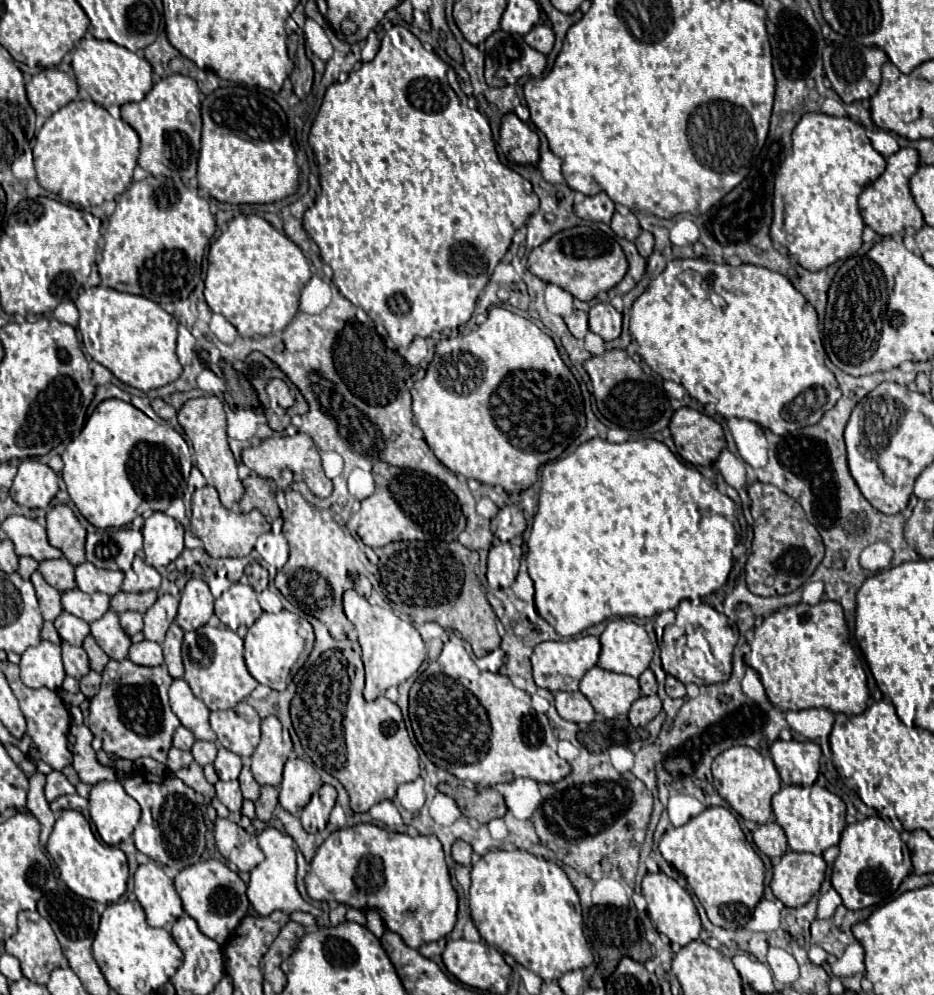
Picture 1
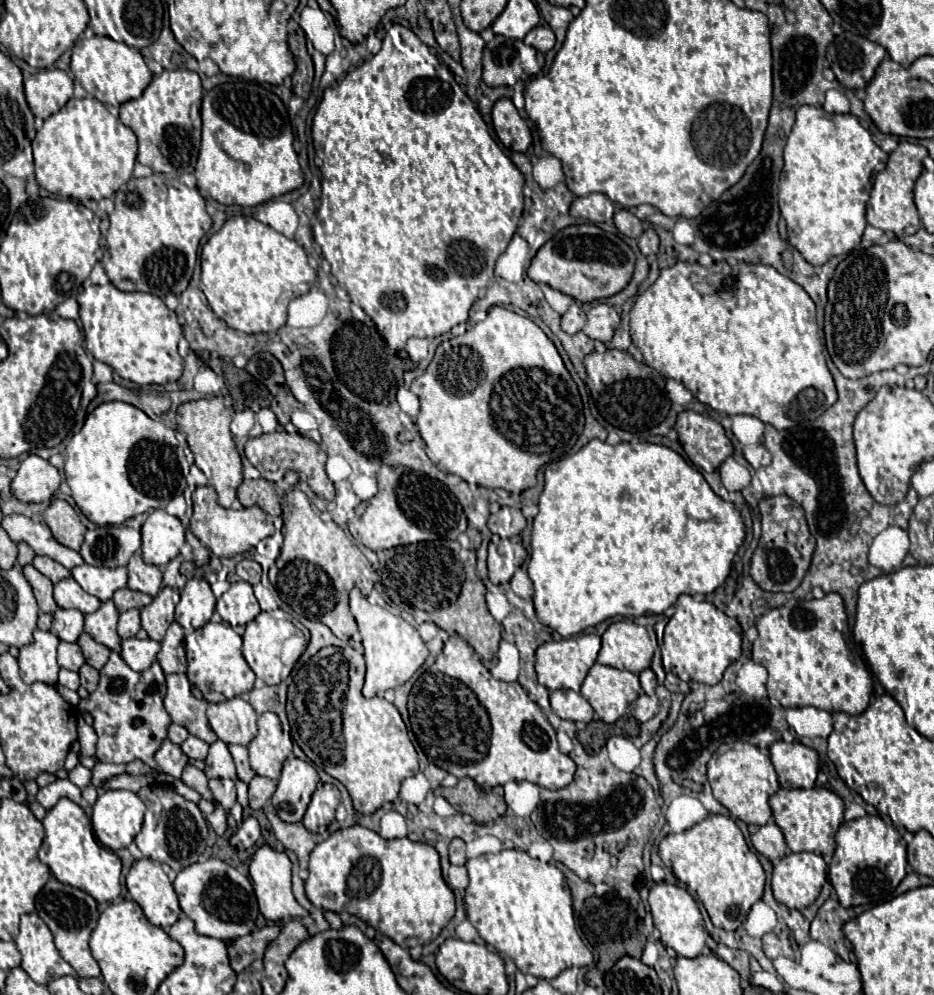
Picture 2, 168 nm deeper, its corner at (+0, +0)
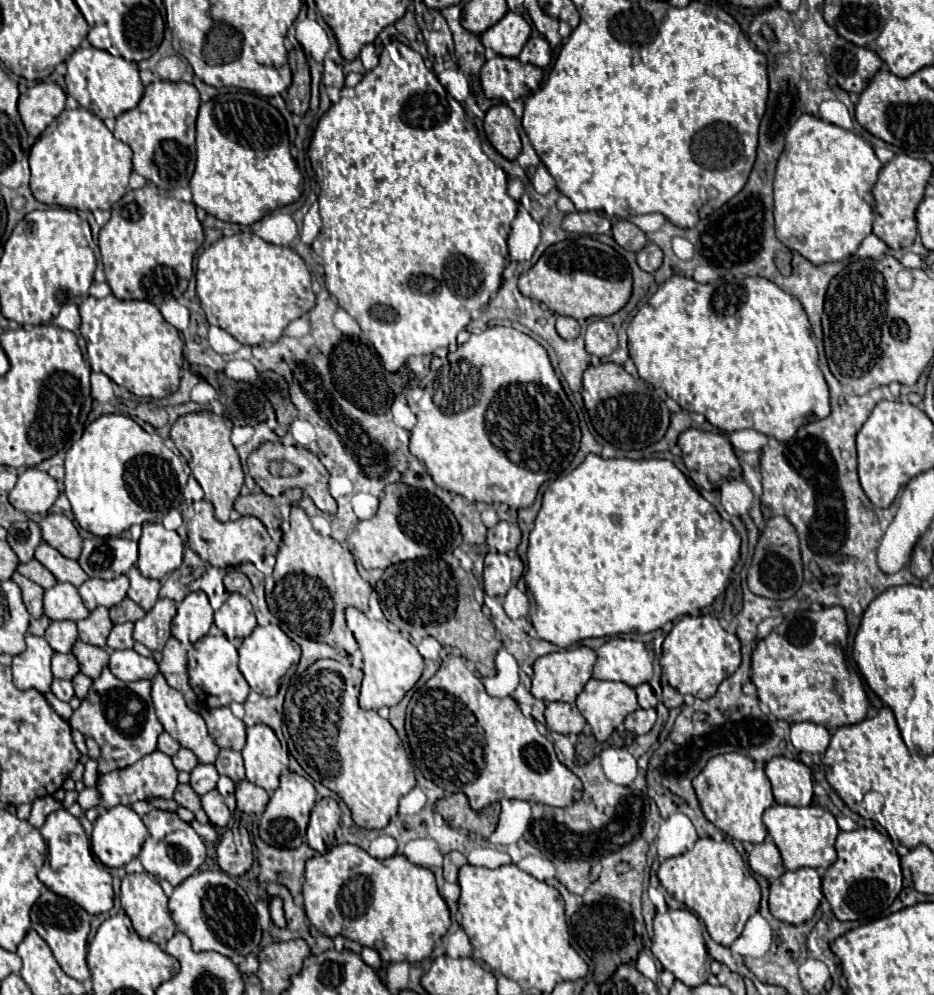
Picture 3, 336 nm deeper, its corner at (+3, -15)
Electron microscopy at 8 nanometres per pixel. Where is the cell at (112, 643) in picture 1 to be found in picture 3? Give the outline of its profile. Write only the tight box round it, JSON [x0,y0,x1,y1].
[77,608,113,648]

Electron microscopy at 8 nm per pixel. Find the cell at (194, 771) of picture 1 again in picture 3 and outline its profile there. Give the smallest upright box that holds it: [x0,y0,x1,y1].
[173,784,209,824]

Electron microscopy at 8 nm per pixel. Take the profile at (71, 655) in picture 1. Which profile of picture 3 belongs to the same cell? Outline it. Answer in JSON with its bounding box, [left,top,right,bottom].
[51,652,79,680]

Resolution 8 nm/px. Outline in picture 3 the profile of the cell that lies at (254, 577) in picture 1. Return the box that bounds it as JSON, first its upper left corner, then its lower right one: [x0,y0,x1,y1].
[223,570,251,594]

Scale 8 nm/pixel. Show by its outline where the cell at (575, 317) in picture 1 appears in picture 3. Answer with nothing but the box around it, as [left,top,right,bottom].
[557,316,579,340]

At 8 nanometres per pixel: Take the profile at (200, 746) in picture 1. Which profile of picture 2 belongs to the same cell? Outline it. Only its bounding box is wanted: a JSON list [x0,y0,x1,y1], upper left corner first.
[182,737,208,759]

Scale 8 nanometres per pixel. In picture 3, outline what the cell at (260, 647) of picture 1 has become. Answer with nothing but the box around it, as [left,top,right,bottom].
[239,624,301,696]

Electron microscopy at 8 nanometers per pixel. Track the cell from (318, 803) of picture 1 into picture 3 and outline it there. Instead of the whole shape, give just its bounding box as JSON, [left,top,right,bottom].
[307,798,341,854]

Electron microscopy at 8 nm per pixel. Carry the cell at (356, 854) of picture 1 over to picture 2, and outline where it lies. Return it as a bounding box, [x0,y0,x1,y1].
[306,825,454,949]

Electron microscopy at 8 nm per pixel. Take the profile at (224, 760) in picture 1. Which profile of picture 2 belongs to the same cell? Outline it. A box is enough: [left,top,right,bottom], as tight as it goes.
[204,741,236,781]

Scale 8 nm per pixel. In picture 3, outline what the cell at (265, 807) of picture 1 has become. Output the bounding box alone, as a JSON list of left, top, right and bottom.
[235,780,269,814]

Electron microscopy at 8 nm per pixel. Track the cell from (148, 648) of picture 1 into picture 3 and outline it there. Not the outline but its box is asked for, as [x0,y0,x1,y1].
[109,648,159,682]

